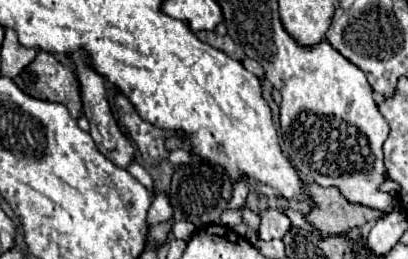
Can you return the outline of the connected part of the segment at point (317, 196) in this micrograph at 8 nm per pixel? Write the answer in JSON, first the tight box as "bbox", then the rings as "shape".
{"bbox":[307,182,385,236],"shape":[[[311,182],[309,190],[315,208],[311,208],[307,220],[327,236],[345,236],[349,230],[385,216],[385,212],[375,212],[373,208],[347,202],[337,188],[323,188]]]}

